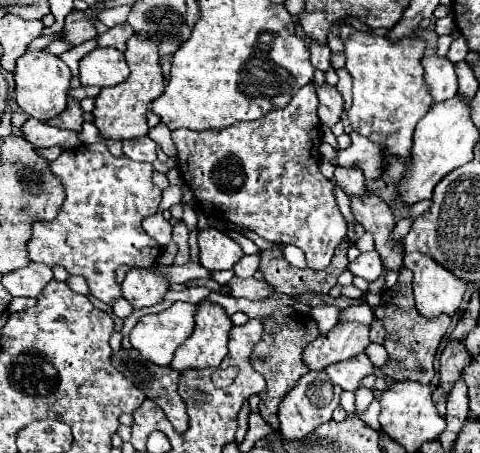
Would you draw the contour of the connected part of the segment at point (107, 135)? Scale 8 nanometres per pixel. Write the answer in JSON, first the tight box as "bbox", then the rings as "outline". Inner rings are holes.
{"bbox":[92,35,164,141],"outline":[[[132,35],[126,43],[124,55],[126,55],[126,63],[132,71],[130,77],[120,85],[102,89],[100,95],[96,97],[96,105],[92,111],[94,125],[100,129],[100,135],[104,139],[114,139],[114,141],[134,139],[136,135],[148,135],[148,125],[146,125],[148,105],[164,91],[164,77],[162,77],[162,69],[160,69],[158,45],[154,41]]]}

